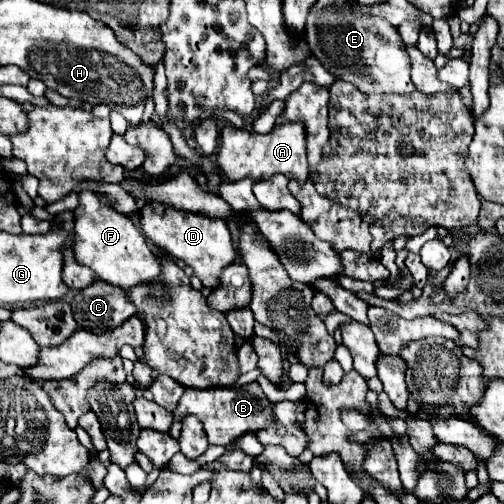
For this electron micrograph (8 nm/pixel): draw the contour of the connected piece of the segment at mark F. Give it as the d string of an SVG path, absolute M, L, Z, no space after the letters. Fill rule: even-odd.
M90 190L80 194L80 204L74 214L74 256L80 264L92 268L100 280L122 290L132 290L138 284L150 284L160 274L158 256L126 214L102 204Z

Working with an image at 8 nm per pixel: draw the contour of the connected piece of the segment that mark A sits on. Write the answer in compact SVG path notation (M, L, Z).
M232 124L220 130L220 144L216 150L218 168L232 182L252 176L254 180L268 180L274 174L284 174L286 178L294 178L300 184L308 180L308 162L304 152L304 126L302 124L282 124L276 126L270 134L260 136L252 130L234 128Z

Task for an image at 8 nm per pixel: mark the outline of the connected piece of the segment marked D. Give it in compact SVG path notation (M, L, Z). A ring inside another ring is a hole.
M148 204L140 210L140 226L146 238L156 244L172 260L182 260L194 268L194 274L210 290L222 284L222 270L236 262L238 250L234 248L228 224L224 220L208 220L208 216L196 216L192 212L176 212L174 208L160 208L160 204Z

